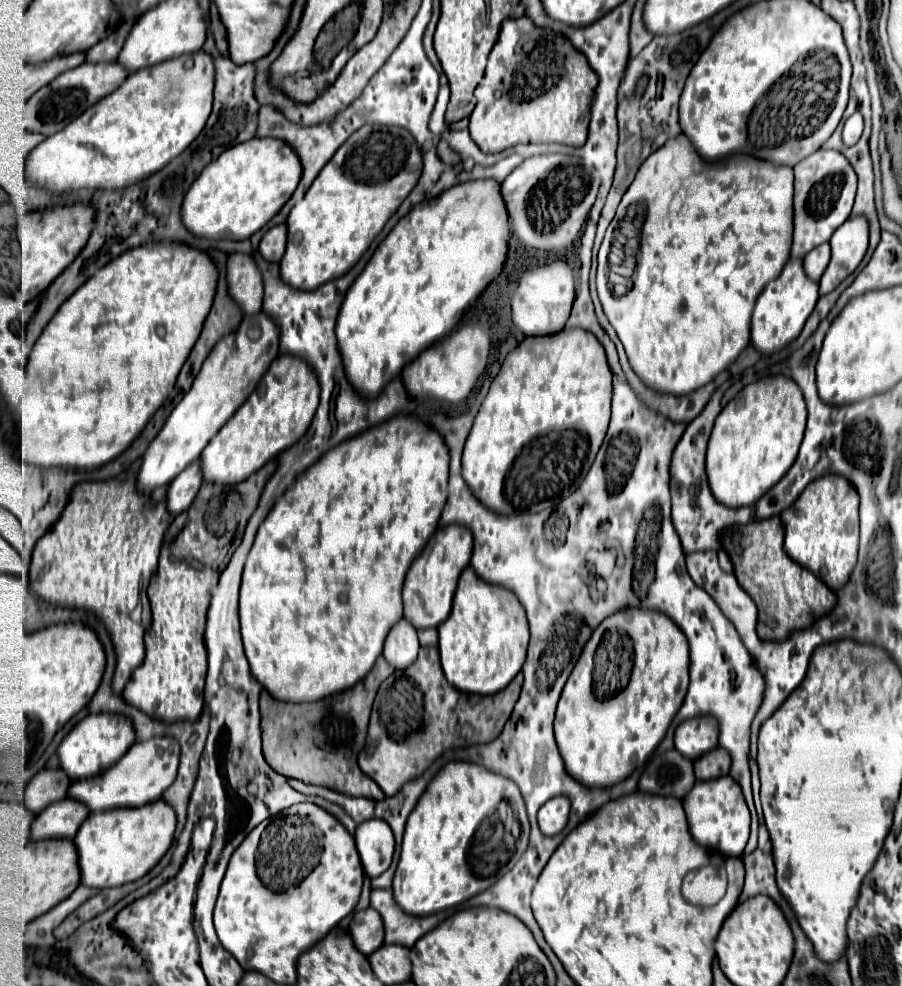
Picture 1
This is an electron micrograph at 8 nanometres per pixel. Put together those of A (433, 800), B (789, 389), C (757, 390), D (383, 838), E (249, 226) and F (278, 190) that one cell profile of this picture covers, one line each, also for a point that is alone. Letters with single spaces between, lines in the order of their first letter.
A
B C
D
E F

